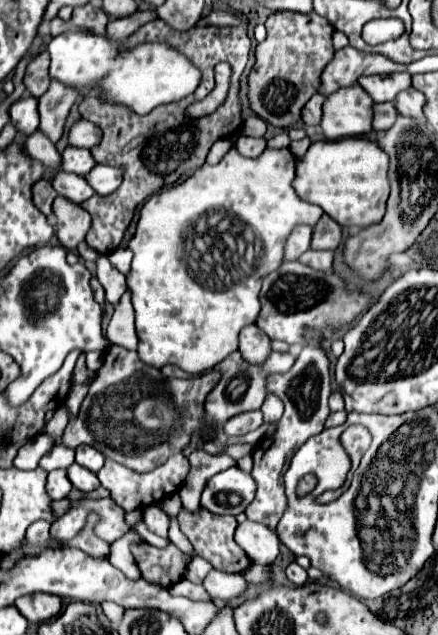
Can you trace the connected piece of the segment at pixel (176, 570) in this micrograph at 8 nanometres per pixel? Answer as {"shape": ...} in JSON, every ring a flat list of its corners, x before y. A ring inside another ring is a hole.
{"shape":[[139,543,133,545,133,555,141,577,163,587,175,585,183,577,189,563,189,559,173,543,169,543,165,549,151,547,149,543]]}

